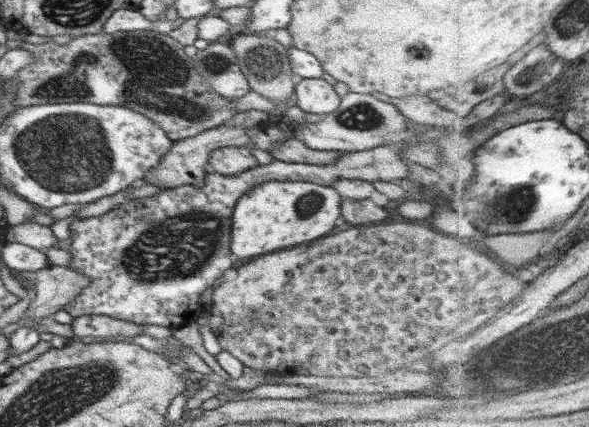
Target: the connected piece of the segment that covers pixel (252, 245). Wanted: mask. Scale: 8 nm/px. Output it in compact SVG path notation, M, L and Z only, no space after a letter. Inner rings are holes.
M302 180L264 182L246 190L230 213L228 250L233 257L254 257L306 243L333 232L343 198L332 186Z

